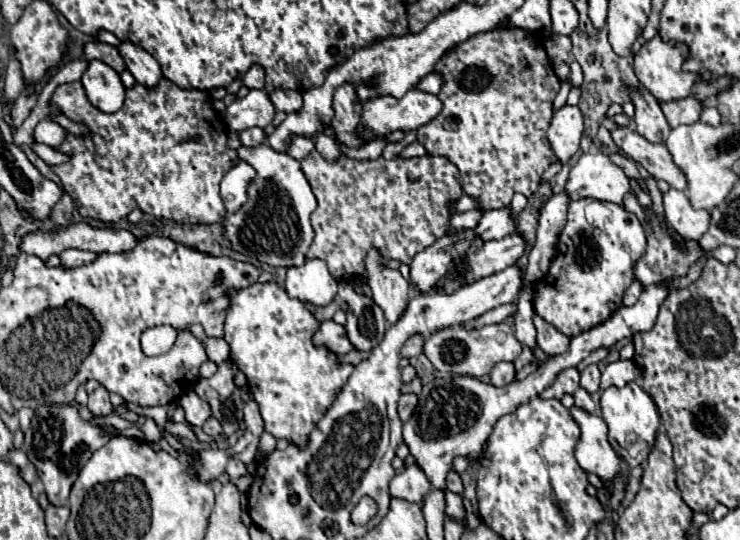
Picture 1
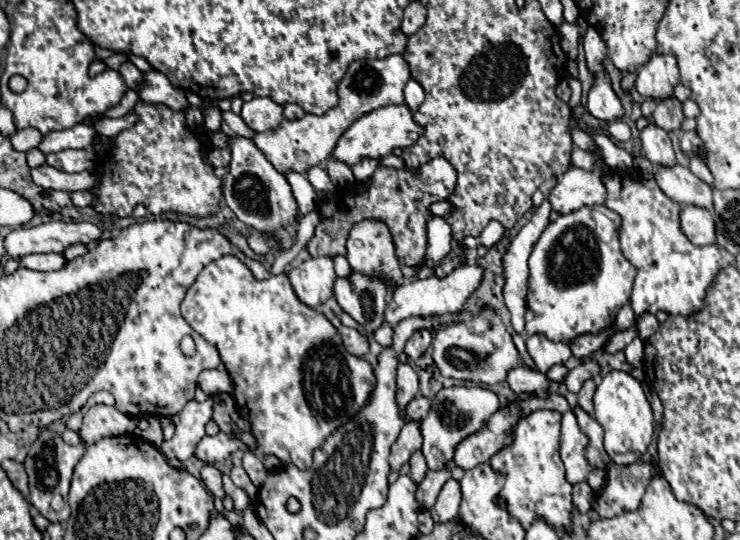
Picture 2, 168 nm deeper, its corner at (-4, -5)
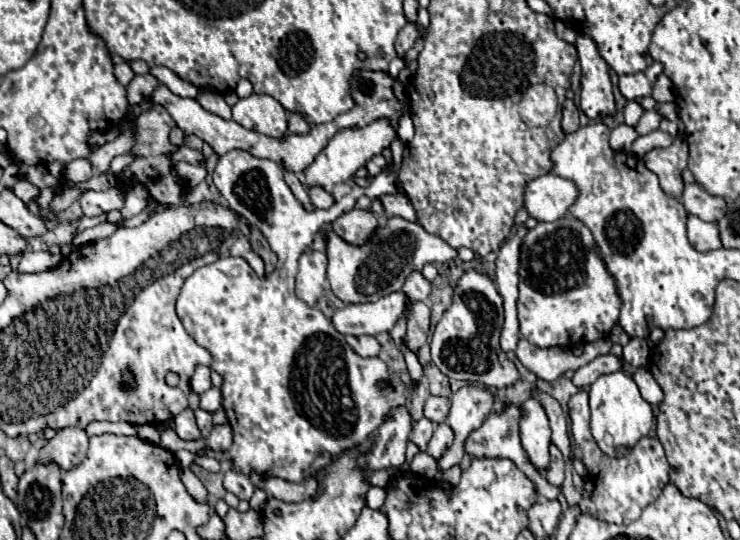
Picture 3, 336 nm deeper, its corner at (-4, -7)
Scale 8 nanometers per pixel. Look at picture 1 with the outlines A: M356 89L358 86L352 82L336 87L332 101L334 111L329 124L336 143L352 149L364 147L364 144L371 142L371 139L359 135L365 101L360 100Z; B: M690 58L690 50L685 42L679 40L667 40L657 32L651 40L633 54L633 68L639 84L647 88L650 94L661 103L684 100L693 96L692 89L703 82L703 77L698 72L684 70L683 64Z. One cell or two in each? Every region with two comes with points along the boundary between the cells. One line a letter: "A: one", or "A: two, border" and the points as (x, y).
A: one
B: one

